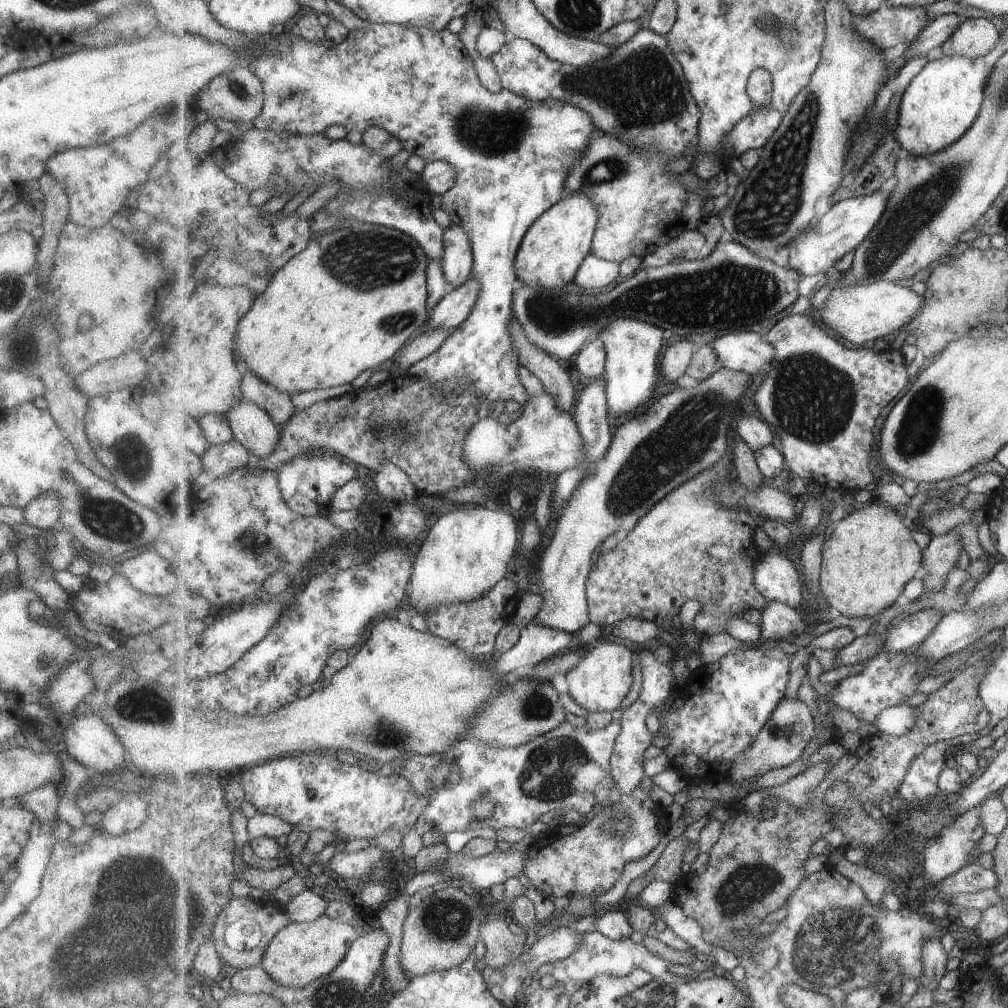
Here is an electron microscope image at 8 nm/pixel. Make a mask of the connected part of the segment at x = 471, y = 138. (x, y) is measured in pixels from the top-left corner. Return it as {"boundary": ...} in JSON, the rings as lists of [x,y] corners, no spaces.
{"boundary":[[[366,21],[366,25],[358,31],[349,32],[346,39],[339,44],[327,44],[325,42],[314,43],[307,41],[301,37],[293,25],[287,26],[278,33],[264,35],[263,38],[254,44],[254,49],[248,52],[248,67],[262,80],[264,84],[264,107],[261,114],[255,118],[252,124],[263,130],[283,131],[297,135],[314,135],[321,134],[327,130],[327,127],[333,124],[345,126],[347,132],[350,130],[358,130],[365,132],[366,128],[373,125],[379,125],[391,131],[391,134],[399,137],[402,145],[412,154],[422,157],[426,163],[433,161],[447,161],[449,164],[458,168],[456,183],[441,198],[434,200],[435,204],[441,208],[452,206],[456,208],[456,214],[461,219],[461,224],[470,232],[472,247],[474,248],[474,277],[478,278],[481,285],[479,300],[469,315],[469,318],[462,322],[456,330],[448,337],[441,348],[438,348],[433,354],[430,354],[422,361],[411,365],[408,374],[427,377],[442,393],[451,393],[456,391],[459,385],[473,385],[476,393],[487,399],[488,401],[517,401],[525,406],[530,401],[530,394],[527,392],[526,386],[522,383],[518,370],[520,369],[520,360],[518,354],[512,345],[510,330],[508,329],[509,321],[515,317],[512,307],[513,290],[518,284],[518,275],[516,274],[515,259],[523,242],[523,237],[531,228],[531,225],[538,220],[542,214],[545,214],[555,204],[561,202],[565,198],[564,188],[566,178],[573,169],[573,165],[584,157],[587,147],[591,139],[597,137],[598,133],[595,123],[588,112],[581,107],[567,104],[563,101],[532,101],[531,99],[519,96],[507,89],[503,89],[500,93],[492,93],[487,90],[481,79],[475,73],[475,66],[471,58],[467,55],[465,44],[461,42],[461,38],[456,34],[452,34],[447,29],[442,31],[432,31],[429,29],[416,29],[405,25],[396,25],[395,23],[371,23]]]}

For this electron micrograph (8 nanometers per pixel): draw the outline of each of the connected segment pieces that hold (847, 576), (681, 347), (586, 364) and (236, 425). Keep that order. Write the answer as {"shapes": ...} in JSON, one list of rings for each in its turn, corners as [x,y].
{"shapes":[[[[871,500],[870,503],[867,502],[865,506],[861,509],[853,510],[850,509],[848,516],[840,521],[835,521],[834,523],[829,523],[824,526],[825,529],[825,540],[824,540],[824,549],[823,549],[823,558],[822,558],[822,571],[820,576],[820,587],[822,588],[822,594],[827,600],[828,604],[831,606],[832,610],[835,611],[839,618],[845,619],[847,617],[859,616],[859,617],[873,617],[875,614],[883,612],[890,606],[893,606],[897,602],[897,598],[903,594],[903,589],[915,575],[919,574],[922,571],[922,560],[923,553],[922,549],[919,548],[919,544],[913,540],[911,536],[911,530],[903,524],[903,517],[895,508],[889,507],[884,503],[878,502],[876,500]]],[[[687,339],[667,348],[660,360],[660,374],[663,379],[679,382],[685,374],[688,374],[696,351],[697,349]]],[[[595,338],[577,353],[575,366],[587,381],[595,380],[605,376],[607,359],[604,342],[601,338]]],[[[243,396],[236,401],[235,406],[232,406],[226,417],[230,419],[231,428],[236,436],[235,440],[239,441],[253,456],[257,456],[259,459],[267,458],[278,448],[281,428],[262,406],[249,402]]]]}

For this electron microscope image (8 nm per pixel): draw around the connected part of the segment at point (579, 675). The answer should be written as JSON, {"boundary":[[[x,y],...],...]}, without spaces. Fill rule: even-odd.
{"boundary":[[[615,642],[598,643],[566,676],[568,694],[588,712],[613,712],[623,709],[633,698],[639,679],[633,674],[635,653]]]}

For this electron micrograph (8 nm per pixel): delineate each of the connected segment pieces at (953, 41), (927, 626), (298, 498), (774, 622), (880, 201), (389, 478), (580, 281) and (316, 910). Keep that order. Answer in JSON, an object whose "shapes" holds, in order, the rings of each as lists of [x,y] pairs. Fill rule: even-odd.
{"shapes":[[[[984,17],[967,19],[942,46],[947,55],[959,55],[972,59],[987,56],[1002,38],[993,20]]],[[[937,608],[923,609],[905,617],[899,616],[896,624],[888,628],[888,639],[883,651],[896,650],[908,652],[926,641],[939,626],[946,613]]],[[[323,451],[305,453],[296,456],[289,464],[278,468],[279,486],[282,488],[283,498],[297,514],[304,517],[329,516],[331,502],[335,492],[345,486],[349,480],[357,478],[357,470],[353,464],[342,462],[339,456],[327,457]]],[[[768,601],[768,605],[761,612],[763,640],[787,639],[792,635],[802,635],[809,626],[801,612],[785,603]]],[[[878,190],[875,194],[845,199],[835,203],[822,216],[815,231],[808,228],[803,231],[787,248],[791,248],[788,264],[798,273],[812,275],[833,268],[845,254],[855,250],[874,232],[875,226],[886,214],[891,194],[887,190]]],[[[386,461],[375,477],[376,492],[389,501],[413,501],[419,495],[410,476],[394,463]]],[[[591,253],[585,261],[582,268],[578,270],[574,282],[584,290],[601,290],[613,282],[618,283],[621,276],[619,275],[619,263],[599,258],[598,255]]],[[[305,889],[284,905],[284,911],[292,922],[312,923],[326,914],[329,903],[321,897],[320,890]]]]}

